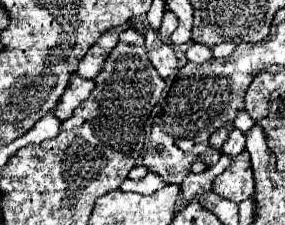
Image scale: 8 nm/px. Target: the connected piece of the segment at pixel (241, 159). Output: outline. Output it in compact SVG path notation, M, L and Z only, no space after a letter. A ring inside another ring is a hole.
M242 151L238 157L234 157L232 165L218 177L218 181L214 181L212 191L234 203L240 203L248 195L252 195L254 193L254 175L250 169L250 153Z

